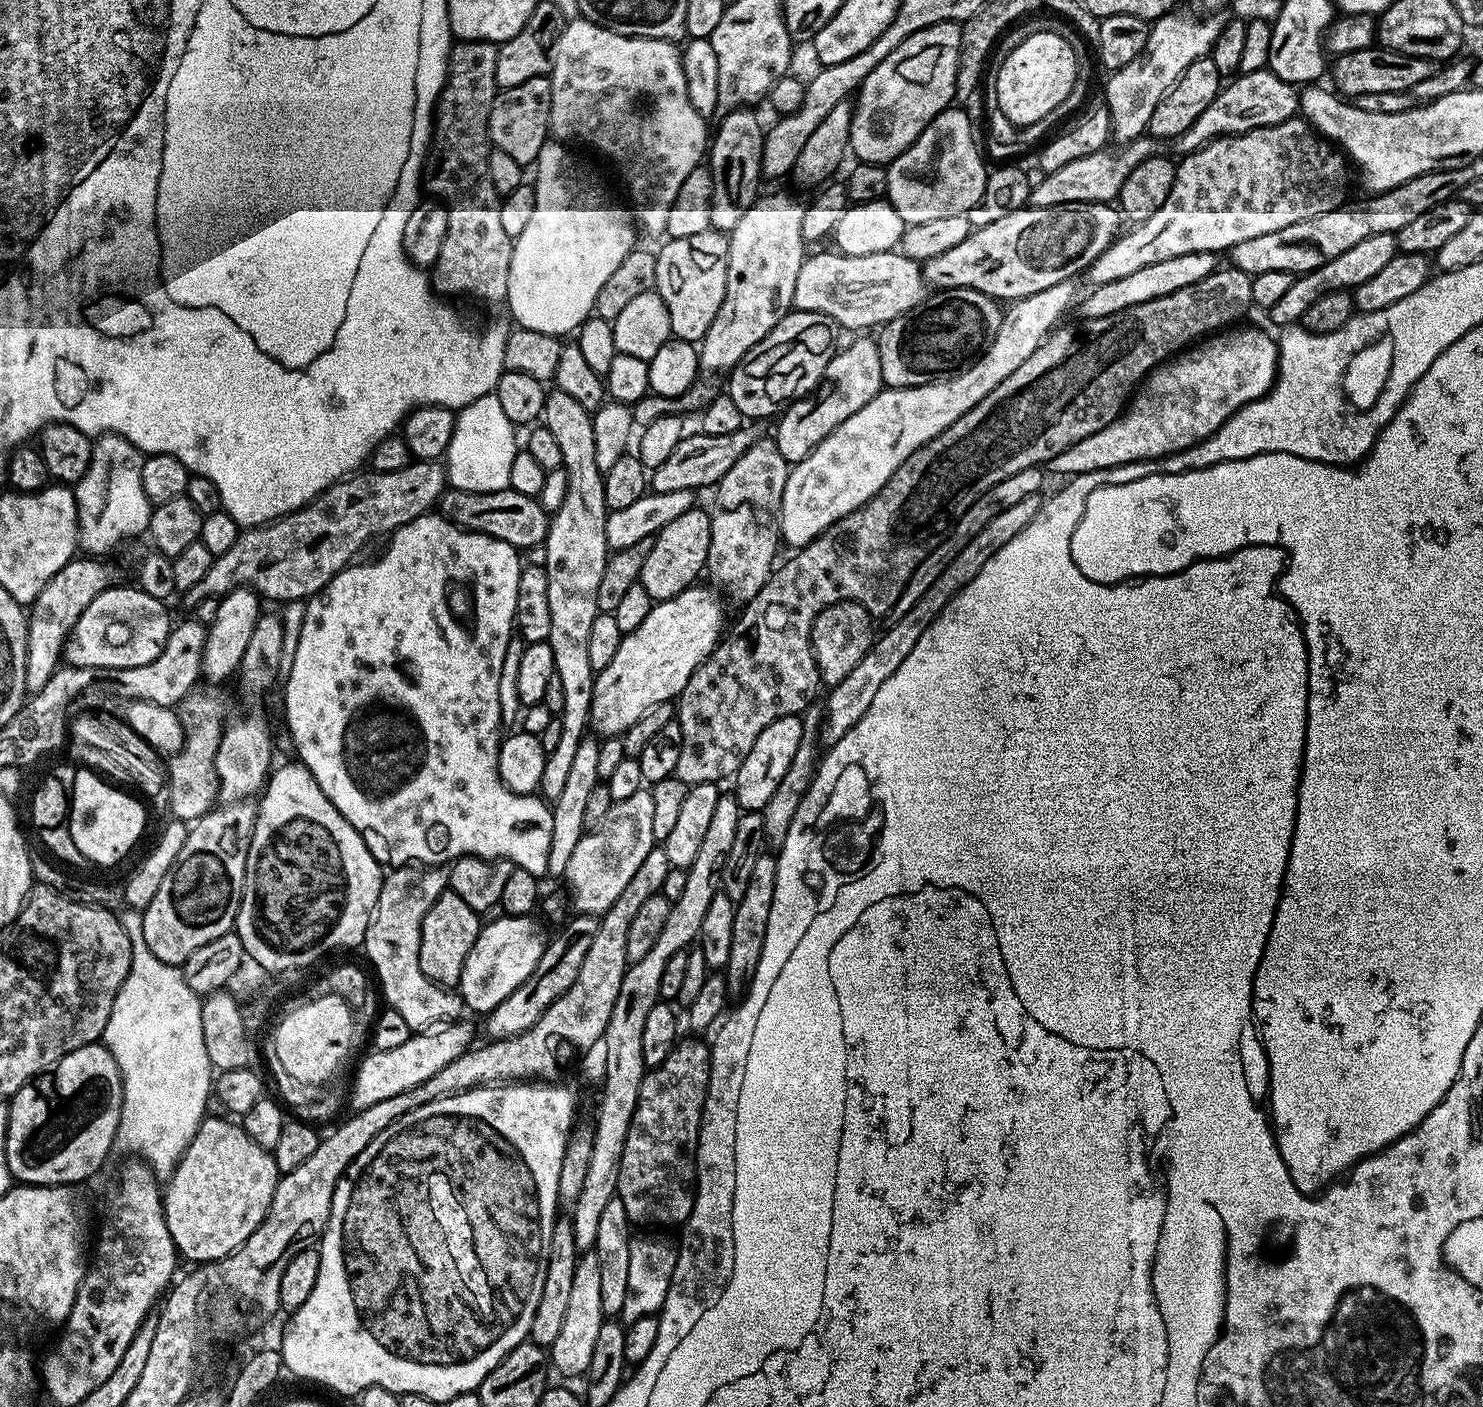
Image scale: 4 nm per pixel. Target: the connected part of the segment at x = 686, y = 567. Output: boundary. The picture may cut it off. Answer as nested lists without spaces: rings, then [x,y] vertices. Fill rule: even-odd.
[[[693,506],[686,510],[686,514],[674,518],[670,526],[656,533],[638,581],[646,594],[650,594],[653,602],[674,598],[682,594],[682,590],[693,587],[699,581],[696,579],[705,571],[710,554],[711,521],[711,515],[705,509],[703,512],[700,506]]]

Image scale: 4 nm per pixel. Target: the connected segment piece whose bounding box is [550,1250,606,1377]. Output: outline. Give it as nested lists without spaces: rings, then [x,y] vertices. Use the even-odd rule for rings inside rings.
[[[595,1250],[585,1252],[577,1259],[576,1269],[574,1270],[574,1286],[570,1290],[570,1303],[566,1309],[566,1318],[562,1325],[562,1334],[554,1338],[550,1349],[550,1364],[564,1376],[583,1377],[590,1366],[590,1357],[594,1355],[594,1341],[598,1339],[598,1329],[604,1325],[606,1315],[602,1308],[601,1295],[601,1267],[599,1266],[598,1254]]]

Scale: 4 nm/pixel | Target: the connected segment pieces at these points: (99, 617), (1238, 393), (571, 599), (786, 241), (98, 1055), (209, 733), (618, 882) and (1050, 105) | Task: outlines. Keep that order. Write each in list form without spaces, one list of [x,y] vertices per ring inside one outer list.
[[[139,586],[107,588],[78,618],[64,644],[63,659],[71,667],[133,668],[146,666],[162,654],[170,631],[165,601],[151,597]]]
[[[1244,326],[1217,331],[1168,357],[1144,377],[1117,420],[1098,430],[1098,434],[1090,434],[1082,438],[1082,442],[1074,442],[1062,450],[1062,454],[1050,461],[1050,468],[1063,478],[1085,476],[1087,472],[1128,464],[1131,460],[1161,460],[1163,456],[1186,450],[1214,434],[1239,408],[1265,396],[1276,382],[1280,362],[1277,341],[1273,337],[1271,340],[1260,328],[1240,327]]]
[[[555,390],[548,392],[542,424],[558,441],[564,473],[568,476],[566,498],[558,511],[551,513],[548,536],[542,545],[542,563],[550,582],[550,634],[546,642],[554,654],[555,675],[562,681],[562,710],[558,713],[562,735],[554,752],[548,754],[539,787],[543,799],[548,802],[555,802],[558,794],[562,794],[574,753],[589,731],[588,715],[596,681],[587,645],[590,642],[590,626],[600,611],[598,582],[602,582],[602,570],[608,561],[610,549],[606,542],[609,508],[604,497],[605,473],[598,470],[598,462],[594,459],[592,417],[593,413],[582,410],[582,405],[570,398],[570,394]]]
[[[784,193],[761,195],[741,221],[728,234],[728,273],[726,294],[710,330],[699,341],[700,367],[705,373],[727,373],[778,322],[793,311],[795,282],[806,257],[806,241],[802,238],[802,218],[805,207]]]
[[[103,1043],[84,1044],[78,1050],[66,1054],[54,1065],[50,1074],[37,1076],[12,1095],[8,1104],[6,1138],[8,1169],[21,1185],[79,1185],[79,1180],[94,1175],[103,1166],[108,1151],[113,1151],[123,1105],[124,1083],[110,1050]]]
[[[197,686],[186,694],[178,706],[184,731],[184,745],[168,764],[168,808],[175,819],[195,822],[217,807],[220,783],[216,773],[218,742],[222,738],[228,716],[228,700],[220,686]]]
[[[641,790],[630,794],[630,798],[615,801],[610,814],[602,818],[602,826],[584,833],[570,858],[570,866],[566,866],[563,879],[568,880],[571,907],[585,916],[599,917],[607,908],[614,906],[614,898],[622,894],[656,843],[651,791]]]
[[[1036,32],[1003,57],[1000,69],[996,72],[994,91],[998,94],[998,106],[1005,121],[1012,126],[1033,124],[1050,110],[1054,110],[1067,98],[1070,90],[1077,87],[1076,55],[1070,50],[1070,42],[1058,32]]]

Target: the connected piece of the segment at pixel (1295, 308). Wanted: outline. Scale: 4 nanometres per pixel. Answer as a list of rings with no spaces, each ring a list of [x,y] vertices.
[[[1374,234],[1374,238],[1366,238],[1363,242],[1358,242],[1358,246],[1346,250],[1346,254],[1338,254],[1338,258],[1326,262],[1326,266],[1297,275],[1290,290],[1286,290],[1286,294],[1279,302],[1274,302],[1270,310],[1273,322],[1280,324],[1279,326],[1292,326],[1303,321],[1306,310],[1310,310],[1310,306],[1319,296],[1327,292],[1355,290],[1362,282],[1366,282],[1366,278],[1378,274],[1378,270],[1382,270],[1382,266],[1386,266],[1386,262],[1390,262],[1390,258],[1397,254],[1395,235]]]

